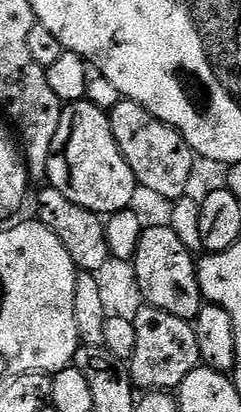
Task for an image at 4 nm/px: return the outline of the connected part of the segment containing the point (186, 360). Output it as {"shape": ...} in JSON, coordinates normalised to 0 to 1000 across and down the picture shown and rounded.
{"shape":[[[598,743],[560,769],[560,859],[531,876],[535,903],[552,913],[552,930],[585,947],[730,947],[751,939],[759,917],[793,908],[834,881],[826,820],[813,818],[805,789],[759,772],[726,772],[726,762],[693,762],[693,752],[660,752]]]}

